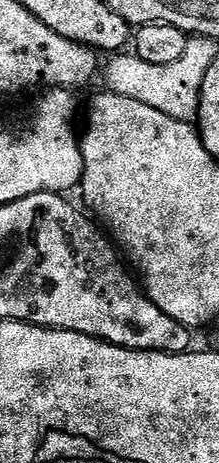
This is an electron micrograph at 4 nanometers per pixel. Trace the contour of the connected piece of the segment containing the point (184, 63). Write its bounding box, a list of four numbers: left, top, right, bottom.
[104,52,198,123]

